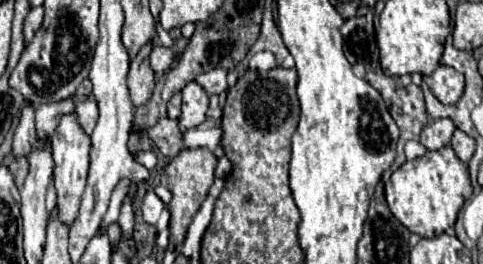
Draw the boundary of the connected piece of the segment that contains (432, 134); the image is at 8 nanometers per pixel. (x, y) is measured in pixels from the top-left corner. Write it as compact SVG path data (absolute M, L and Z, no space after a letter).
M450 118L434 120L434 122L430 122L430 124L424 126L424 130L420 134L420 142L428 150L440 150L440 148L444 148L444 146L450 144L454 130L456 130L456 126L452 124Z

